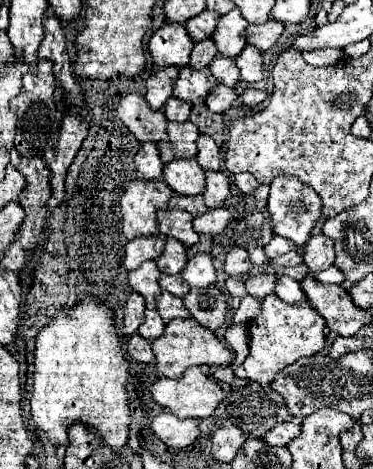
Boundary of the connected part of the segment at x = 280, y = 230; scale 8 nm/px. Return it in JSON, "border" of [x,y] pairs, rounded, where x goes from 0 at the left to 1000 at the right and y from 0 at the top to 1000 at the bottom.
{"border":[[[745,375],[724,392],[718,452],[724,452],[735,499],[777,507],[794,520],[794,529],[810,529],[826,516],[847,469],[863,456],[863,431],[858,431],[858,418],[831,397],[810,392],[799,380],[788,380],[788,375]]]}

